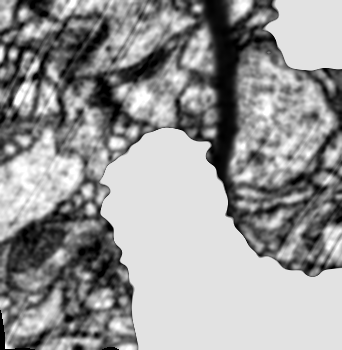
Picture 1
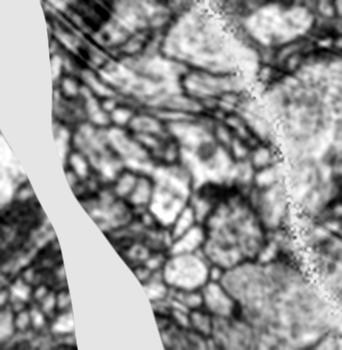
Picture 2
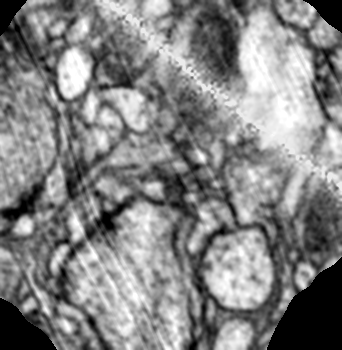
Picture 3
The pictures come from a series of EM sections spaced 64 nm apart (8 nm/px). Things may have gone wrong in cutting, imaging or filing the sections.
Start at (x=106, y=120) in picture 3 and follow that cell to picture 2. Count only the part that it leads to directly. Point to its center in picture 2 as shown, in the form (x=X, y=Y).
(x=186, y=220)

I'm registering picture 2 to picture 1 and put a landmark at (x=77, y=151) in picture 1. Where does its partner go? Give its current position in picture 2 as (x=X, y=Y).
(x=62, y=127)

